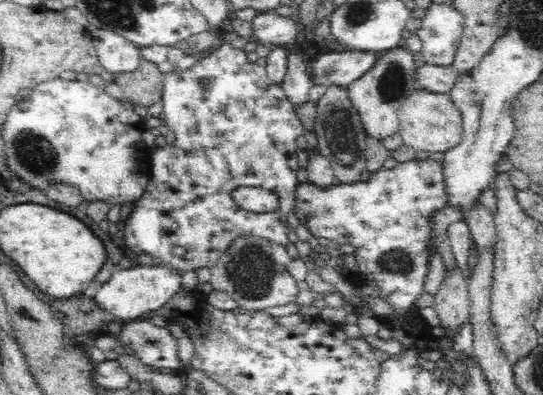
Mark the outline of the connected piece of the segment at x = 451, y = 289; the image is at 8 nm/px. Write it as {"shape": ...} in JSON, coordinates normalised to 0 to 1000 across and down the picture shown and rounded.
{"shape":[[[840,681],[821,684],[821,701],[810,722],[810,732],[799,749],[799,765],[796,777],[810,805],[810,825],[818,830],[821,856],[829,856],[834,863],[834,853],[840,848],[842,835],[847,833],[855,818],[866,808],[866,754],[864,754],[864,709],[855,704],[851,686]]]}

